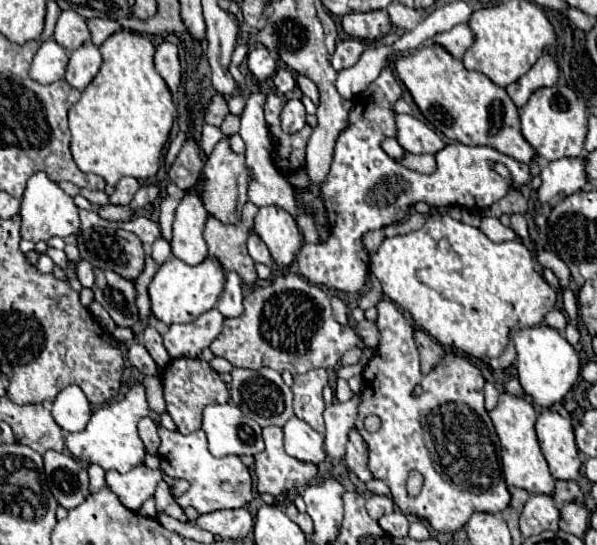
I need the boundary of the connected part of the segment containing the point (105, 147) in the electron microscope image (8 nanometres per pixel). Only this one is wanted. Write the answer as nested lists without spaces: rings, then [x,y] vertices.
[[[117,30],[101,44],[103,64],[69,112],[71,154],[79,170],[101,176],[109,186],[119,178],[149,178],[159,170],[159,158],[173,126],[173,98],[153,64],[153,42],[131,30]]]

